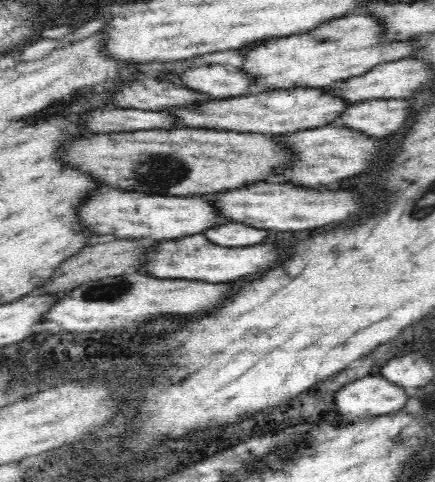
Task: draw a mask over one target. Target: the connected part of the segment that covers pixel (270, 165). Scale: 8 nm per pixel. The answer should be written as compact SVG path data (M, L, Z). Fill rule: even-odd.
M180 126L174 130L138 130L126 134L96 134L84 138L66 148L64 158L76 168L92 174L104 184L118 186L122 190L138 190L146 194L170 194L170 196L188 196L188 194L212 194L232 188L242 188L270 176L290 162L288 149L280 143L279 135L258 132L234 132L210 128L192 128Z

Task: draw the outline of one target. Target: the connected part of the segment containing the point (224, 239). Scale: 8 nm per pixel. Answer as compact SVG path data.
M230 222L226 226L218 226L218 228L210 228L206 232L208 240L212 240L214 244L220 246L252 246L258 242L264 242L268 232L262 228L252 228L240 222Z

